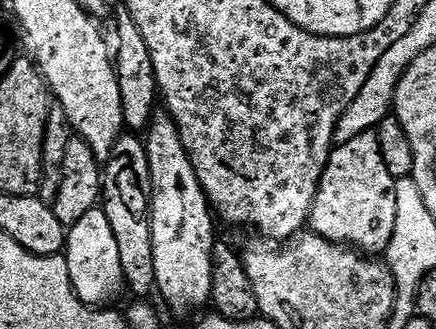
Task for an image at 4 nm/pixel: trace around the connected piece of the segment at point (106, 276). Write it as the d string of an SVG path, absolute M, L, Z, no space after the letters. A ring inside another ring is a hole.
M101 208L85 214L80 222L68 229L67 246L64 256L69 266L70 281L74 292L88 307L108 307L126 291L124 271L121 267L121 254L118 253L117 238L108 215Z

